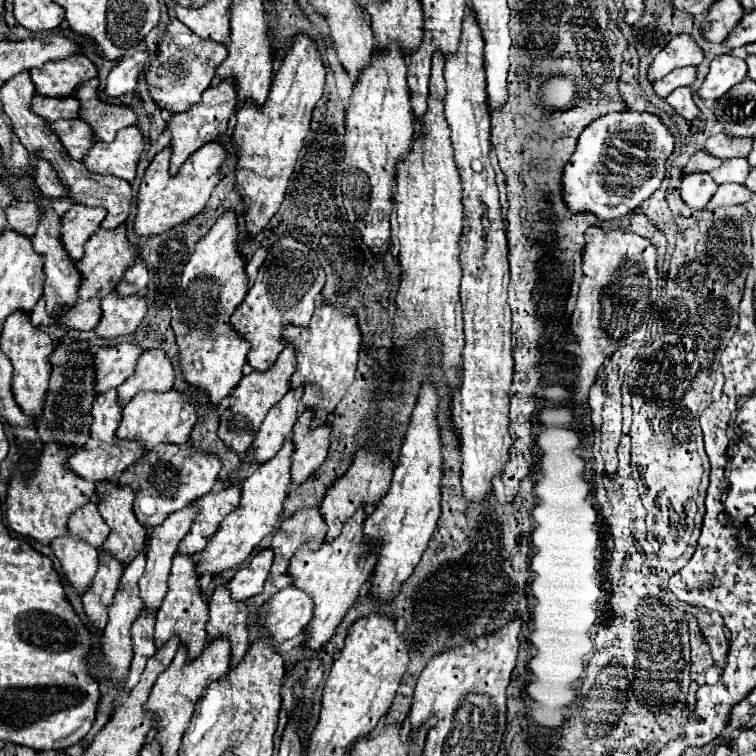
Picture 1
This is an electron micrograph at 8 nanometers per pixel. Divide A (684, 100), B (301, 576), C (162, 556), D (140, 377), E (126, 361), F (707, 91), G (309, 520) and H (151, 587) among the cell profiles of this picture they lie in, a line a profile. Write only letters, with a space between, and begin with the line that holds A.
A
B
C H
D
E
F
G

